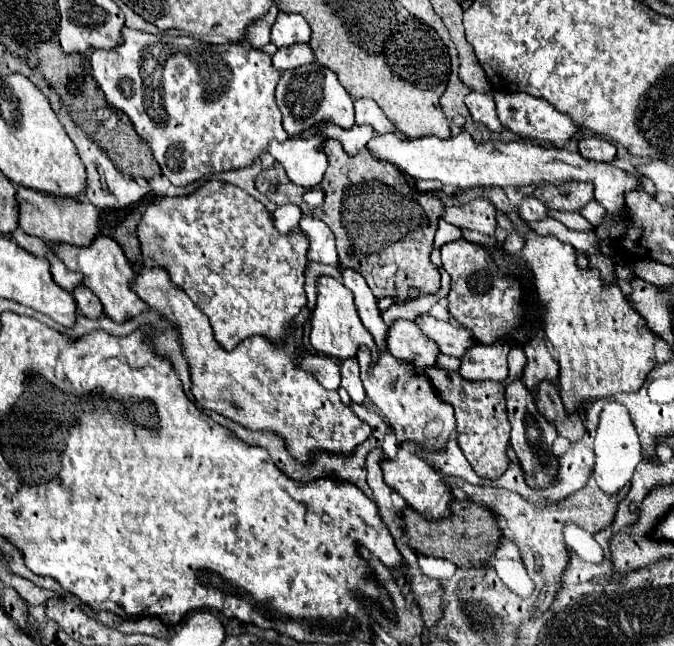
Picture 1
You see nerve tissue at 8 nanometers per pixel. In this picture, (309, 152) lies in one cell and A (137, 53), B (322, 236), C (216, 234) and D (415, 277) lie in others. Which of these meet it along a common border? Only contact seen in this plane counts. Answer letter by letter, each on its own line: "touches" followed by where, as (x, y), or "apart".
A: touches (276, 140)
B: apart
C: apart
D: touches (288, 177)

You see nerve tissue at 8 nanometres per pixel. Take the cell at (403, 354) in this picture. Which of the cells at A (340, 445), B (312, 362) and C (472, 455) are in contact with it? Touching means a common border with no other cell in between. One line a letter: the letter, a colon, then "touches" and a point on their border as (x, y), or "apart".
A: apart
B: apart
C: touches (428, 367)

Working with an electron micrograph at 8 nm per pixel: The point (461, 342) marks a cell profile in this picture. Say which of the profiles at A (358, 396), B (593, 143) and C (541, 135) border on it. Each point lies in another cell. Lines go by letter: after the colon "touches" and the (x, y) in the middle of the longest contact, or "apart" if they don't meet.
A: apart
B: apart
C: apart

